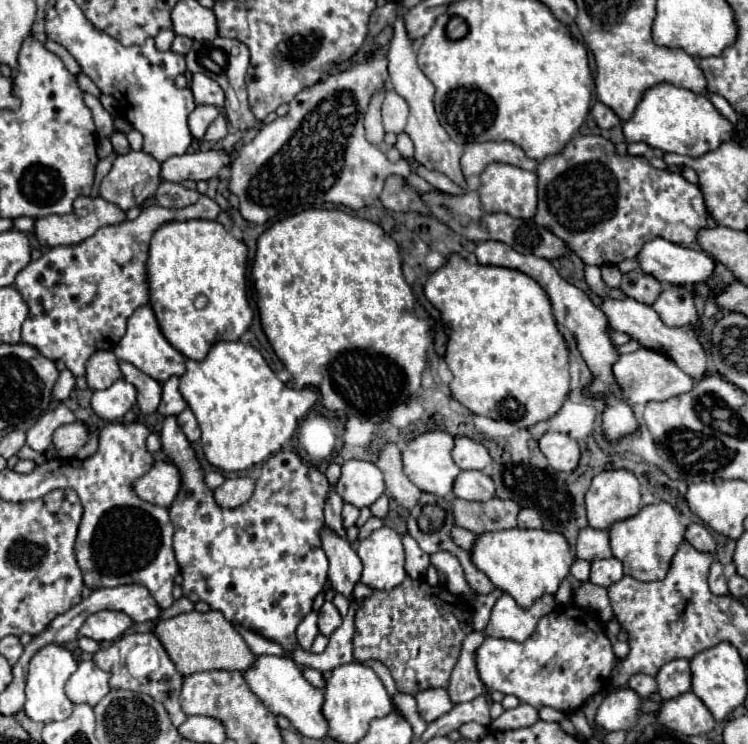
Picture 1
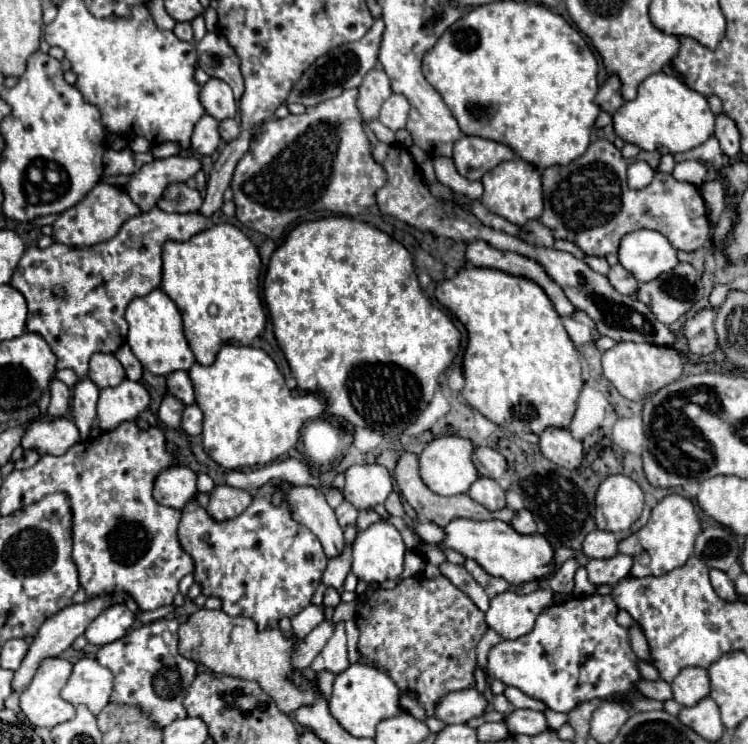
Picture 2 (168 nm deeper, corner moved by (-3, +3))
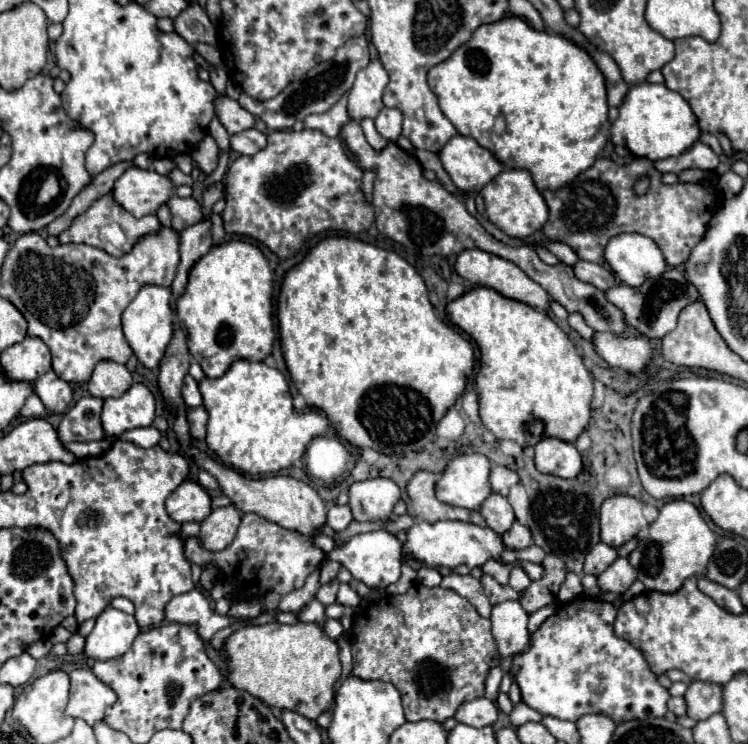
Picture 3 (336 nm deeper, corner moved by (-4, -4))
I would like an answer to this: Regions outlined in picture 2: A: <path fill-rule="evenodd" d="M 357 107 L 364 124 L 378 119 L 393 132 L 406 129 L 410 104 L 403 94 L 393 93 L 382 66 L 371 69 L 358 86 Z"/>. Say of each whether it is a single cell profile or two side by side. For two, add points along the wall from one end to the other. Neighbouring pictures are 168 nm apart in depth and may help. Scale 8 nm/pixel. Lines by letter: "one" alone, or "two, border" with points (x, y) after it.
A: two, border (392, 92), (380, 106), (378, 118)

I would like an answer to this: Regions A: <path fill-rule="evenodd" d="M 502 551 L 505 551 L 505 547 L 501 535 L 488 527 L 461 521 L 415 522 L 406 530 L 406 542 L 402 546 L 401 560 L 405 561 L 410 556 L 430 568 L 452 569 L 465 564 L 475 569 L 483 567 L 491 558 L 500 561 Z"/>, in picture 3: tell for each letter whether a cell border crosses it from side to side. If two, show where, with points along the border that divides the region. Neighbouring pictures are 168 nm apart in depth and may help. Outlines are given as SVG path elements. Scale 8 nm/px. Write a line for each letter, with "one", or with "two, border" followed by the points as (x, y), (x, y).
A: one

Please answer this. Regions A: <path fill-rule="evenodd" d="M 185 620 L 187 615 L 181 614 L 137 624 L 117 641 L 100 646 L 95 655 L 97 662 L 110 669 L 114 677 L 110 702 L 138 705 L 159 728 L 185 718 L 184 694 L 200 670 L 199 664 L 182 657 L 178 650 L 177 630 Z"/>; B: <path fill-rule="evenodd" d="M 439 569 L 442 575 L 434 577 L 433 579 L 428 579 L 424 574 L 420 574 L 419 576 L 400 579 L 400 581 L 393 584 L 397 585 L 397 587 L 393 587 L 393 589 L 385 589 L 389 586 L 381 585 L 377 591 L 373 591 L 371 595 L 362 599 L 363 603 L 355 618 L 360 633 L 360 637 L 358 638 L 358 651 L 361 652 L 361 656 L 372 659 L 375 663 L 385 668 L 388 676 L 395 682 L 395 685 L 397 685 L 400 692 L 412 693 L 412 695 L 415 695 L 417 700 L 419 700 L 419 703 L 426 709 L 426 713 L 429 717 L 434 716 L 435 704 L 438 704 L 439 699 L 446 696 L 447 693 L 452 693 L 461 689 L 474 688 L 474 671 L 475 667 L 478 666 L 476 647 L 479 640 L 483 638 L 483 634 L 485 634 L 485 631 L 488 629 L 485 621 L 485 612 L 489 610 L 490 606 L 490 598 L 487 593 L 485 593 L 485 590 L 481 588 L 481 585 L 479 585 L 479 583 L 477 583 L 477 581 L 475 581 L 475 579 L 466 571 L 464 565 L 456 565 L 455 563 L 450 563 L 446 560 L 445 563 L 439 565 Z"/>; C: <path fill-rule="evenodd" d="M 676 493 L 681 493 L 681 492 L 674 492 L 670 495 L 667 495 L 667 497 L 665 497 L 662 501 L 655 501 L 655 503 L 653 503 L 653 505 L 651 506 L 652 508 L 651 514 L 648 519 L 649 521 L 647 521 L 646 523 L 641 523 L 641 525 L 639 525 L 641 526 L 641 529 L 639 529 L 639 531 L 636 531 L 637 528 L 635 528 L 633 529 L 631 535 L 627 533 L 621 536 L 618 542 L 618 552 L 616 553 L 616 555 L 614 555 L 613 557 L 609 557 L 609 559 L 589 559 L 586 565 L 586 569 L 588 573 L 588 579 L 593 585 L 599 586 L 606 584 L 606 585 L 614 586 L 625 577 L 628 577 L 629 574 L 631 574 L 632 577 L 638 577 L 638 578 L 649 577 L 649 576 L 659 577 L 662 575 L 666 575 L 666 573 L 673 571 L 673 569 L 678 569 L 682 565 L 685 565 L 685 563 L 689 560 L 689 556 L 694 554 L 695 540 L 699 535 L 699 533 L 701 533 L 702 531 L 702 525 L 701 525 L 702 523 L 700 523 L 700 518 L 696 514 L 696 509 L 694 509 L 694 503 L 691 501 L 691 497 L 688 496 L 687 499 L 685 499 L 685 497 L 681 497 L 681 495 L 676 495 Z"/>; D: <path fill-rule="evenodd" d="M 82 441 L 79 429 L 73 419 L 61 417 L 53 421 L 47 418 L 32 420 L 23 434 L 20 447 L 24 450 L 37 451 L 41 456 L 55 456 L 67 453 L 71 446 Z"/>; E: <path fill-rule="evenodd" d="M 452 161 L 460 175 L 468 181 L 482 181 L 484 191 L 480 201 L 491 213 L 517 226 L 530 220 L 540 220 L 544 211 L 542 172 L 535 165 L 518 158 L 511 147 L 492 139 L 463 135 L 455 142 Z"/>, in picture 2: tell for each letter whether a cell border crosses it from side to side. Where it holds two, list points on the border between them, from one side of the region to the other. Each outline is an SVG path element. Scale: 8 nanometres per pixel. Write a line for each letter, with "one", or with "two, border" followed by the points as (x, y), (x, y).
A: one
B: two, border (442, 575), (460, 588), (484, 612)
C: two, border (618, 552), (626, 553), (632, 559), (630, 573)
D: one
E: two, border (517, 158), (498, 162), (479, 179)

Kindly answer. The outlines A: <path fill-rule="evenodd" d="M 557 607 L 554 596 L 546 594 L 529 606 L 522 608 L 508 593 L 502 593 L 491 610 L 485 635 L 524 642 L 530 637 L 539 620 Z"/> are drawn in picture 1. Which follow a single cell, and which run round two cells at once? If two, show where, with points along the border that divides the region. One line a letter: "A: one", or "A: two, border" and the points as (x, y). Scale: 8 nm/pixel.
A: one

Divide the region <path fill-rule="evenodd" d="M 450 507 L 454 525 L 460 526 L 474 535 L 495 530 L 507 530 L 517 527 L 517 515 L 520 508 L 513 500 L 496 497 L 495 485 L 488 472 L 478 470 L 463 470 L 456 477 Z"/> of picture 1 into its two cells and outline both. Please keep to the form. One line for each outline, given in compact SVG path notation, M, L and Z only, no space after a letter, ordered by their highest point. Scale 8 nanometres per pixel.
M463 470L456 477L452 497L461 500L488 502L496 497L495 485L488 472Z
M452 497L449 501L454 525L474 535L517 527L520 508L513 500L494 497L488 502L478 502Z

